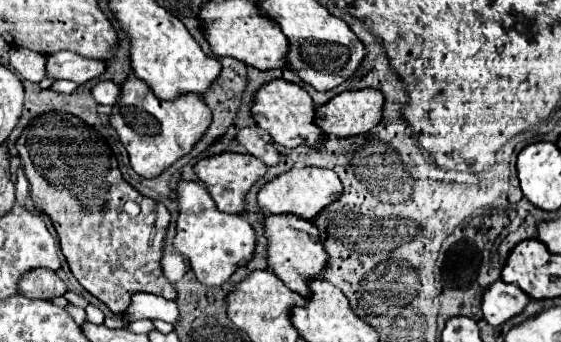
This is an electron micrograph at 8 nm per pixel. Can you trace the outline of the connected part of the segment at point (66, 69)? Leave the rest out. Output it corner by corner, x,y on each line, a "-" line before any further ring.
57,51
47,55
45,77
69,79
77,85
99,77
105,71
105,63
99,59
87,59
71,51

